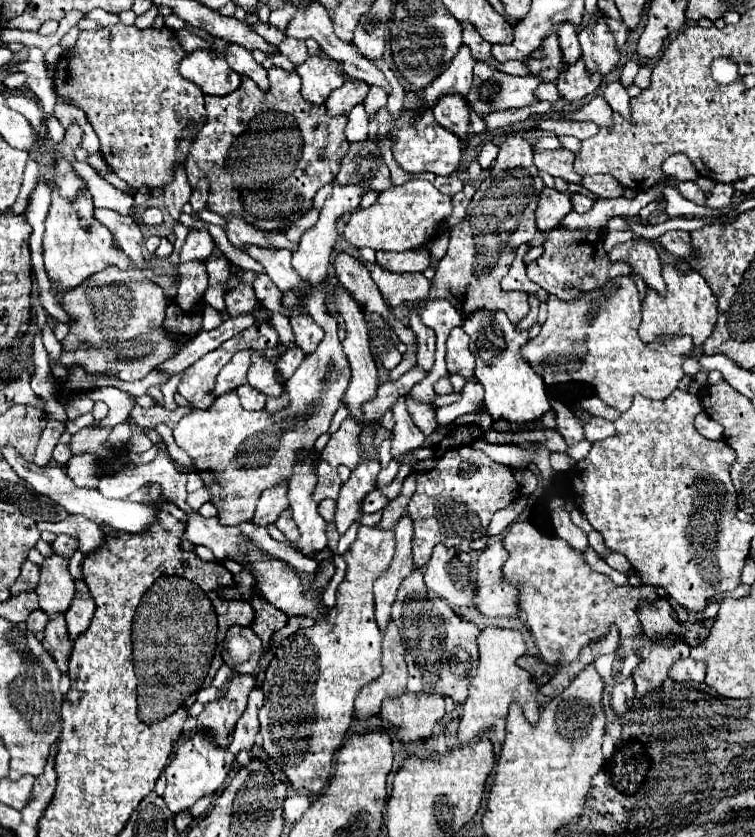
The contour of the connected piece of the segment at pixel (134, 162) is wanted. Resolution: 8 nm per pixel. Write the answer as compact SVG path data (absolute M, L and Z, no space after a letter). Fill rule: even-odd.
M118 23L100 31L80 31L76 45L64 51L56 63L56 95L64 103L70 103L86 113L88 123L100 137L100 153L104 161L132 189L156 189L168 185L174 179L174 169L184 165L196 133L200 133L200 127L206 123L204 95L200 87L184 79L178 71L180 61L186 55L188 53L182 49L174 29L138 29L136 25Z

